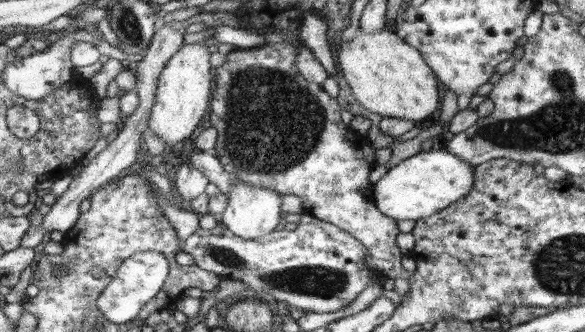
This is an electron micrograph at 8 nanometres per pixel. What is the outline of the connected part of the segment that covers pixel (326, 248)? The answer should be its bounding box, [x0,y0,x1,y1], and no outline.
[182,212,384,314]

